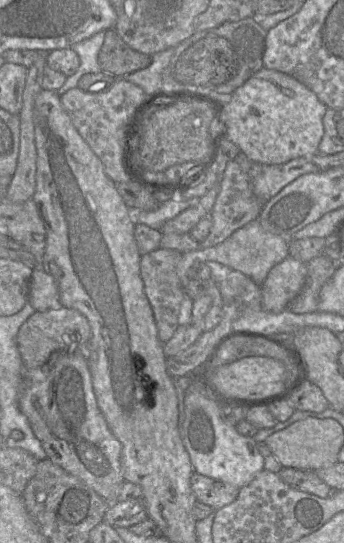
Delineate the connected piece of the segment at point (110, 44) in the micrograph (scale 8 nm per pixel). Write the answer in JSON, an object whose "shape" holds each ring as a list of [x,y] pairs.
{"shape":[[[114,28],[106,30],[105,33],[104,42],[98,53],[98,63],[102,73],[123,77],[151,64],[151,55],[129,47]]]}

